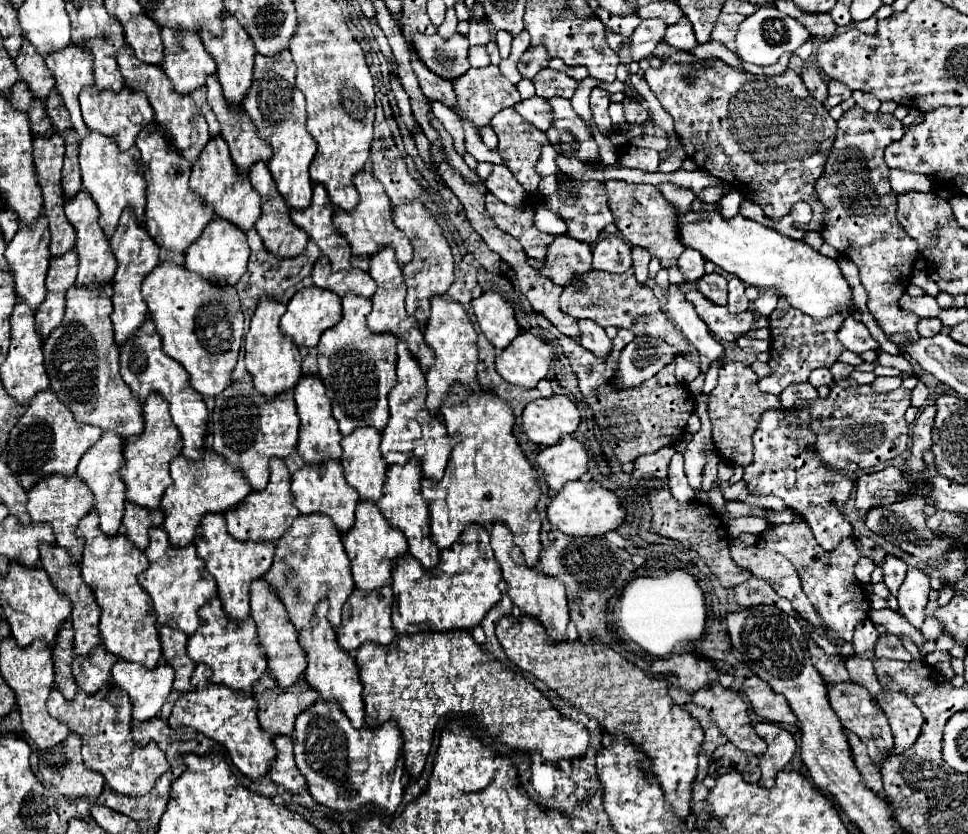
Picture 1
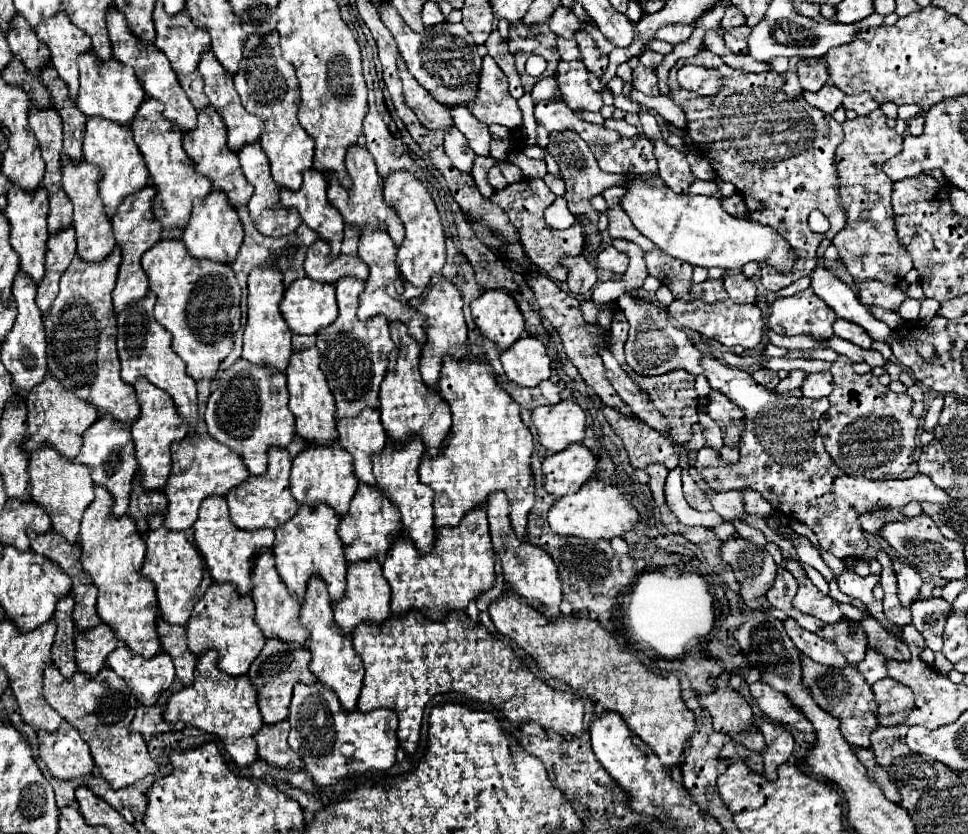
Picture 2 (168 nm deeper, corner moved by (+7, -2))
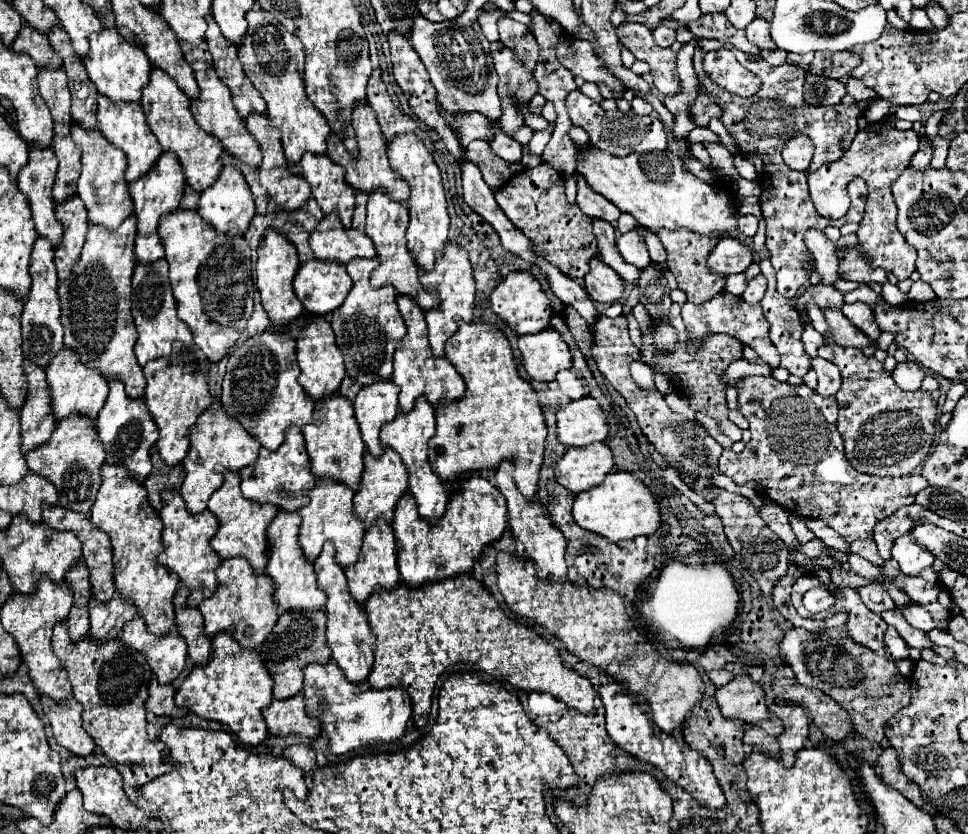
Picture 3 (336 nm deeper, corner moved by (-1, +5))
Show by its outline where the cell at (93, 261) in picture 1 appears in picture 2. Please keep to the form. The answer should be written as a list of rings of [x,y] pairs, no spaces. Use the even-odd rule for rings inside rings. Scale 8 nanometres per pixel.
[[[65,153],[61,155],[61,163],[63,163],[63,191],[67,193],[67,197],[73,203],[73,229],[77,233],[77,255],[85,261],[85,263],[101,263],[109,257],[109,253],[113,251],[113,247],[117,245],[113,239],[113,231],[111,231],[111,219],[105,215],[103,211],[103,201],[97,193],[97,181],[99,181],[99,169],[95,169],[93,165],[87,165],[85,161],[81,161],[79,165],[73,165],[69,161],[69,157],[65,157]]]

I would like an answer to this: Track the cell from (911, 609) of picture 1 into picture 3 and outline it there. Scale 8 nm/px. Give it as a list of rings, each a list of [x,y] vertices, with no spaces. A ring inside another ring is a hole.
[[[909,534],[893,544],[893,558],[899,562],[901,572],[907,576],[917,576],[935,560],[933,554],[929,554],[929,550],[925,550],[923,546],[917,546],[917,542],[909,538]]]

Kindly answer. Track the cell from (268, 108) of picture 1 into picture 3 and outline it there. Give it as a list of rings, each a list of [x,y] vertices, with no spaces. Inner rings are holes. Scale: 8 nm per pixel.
[[[255,4],[247,14],[247,32],[245,42],[239,46],[239,60],[243,64],[245,74],[253,82],[253,86],[261,92],[267,102],[267,114],[271,126],[281,130],[281,140],[285,148],[287,162],[295,164],[301,160],[303,152],[311,150],[315,154],[325,154],[325,140],[329,136],[329,124],[325,116],[307,100],[303,86],[303,64],[305,52],[301,40],[295,34],[289,34],[279,20],[275,20],[269,12],[265,12],[259,4]]]

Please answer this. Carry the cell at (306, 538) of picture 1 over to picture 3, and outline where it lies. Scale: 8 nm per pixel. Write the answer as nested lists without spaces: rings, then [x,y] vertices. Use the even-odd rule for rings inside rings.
[[[319,478],[317,486],[309,494],[309,504],[299,510],[299,516],[303,518],[299,542],[309,562],[313,562],[321,554],[321,548],[327,540],[331,540],[337,548],[337,554],[335,554],[337,564],[347,568],[353,562],[357,562],[365,526],[361,526],[361,522],[357,522],[357,516],[353,514],[353,490],[349,490],[347,486],[341,486],[339,482],[329,482],[329,478]]]

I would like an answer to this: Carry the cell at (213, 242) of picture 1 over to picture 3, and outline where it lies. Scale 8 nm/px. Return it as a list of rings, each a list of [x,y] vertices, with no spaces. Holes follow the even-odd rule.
[[[223,166],[221,174],[217,176],[217,182],[213,186],[209,186],[209,190],[205,190],[205,194],[201,194],[197,210],[199,210],[201,218],[207,220],[217,232],[243,236],[253,220],[255,204],[253,204],[253,194],[249,190],[249,184],[245,182],[245,176],[241,174],[241,170],[235,166]]]

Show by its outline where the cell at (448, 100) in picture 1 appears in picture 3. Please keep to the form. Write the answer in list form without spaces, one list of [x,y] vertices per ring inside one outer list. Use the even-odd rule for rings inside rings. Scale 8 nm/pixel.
[[[493,124],[493,128],[495,128],[495,138],[489,142],[493,152],[507,162],[521,162],[521,144],[503,134],[503,130],[497,124]]]

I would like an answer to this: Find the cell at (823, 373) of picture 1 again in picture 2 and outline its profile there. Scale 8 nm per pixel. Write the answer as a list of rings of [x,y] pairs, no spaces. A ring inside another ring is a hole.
[[[811,373],[811,375],[805,379],[801,391],[803,391],[805,397],[813,397],[813,399],[829,397],[831,391],[833,391],[831,373]]]

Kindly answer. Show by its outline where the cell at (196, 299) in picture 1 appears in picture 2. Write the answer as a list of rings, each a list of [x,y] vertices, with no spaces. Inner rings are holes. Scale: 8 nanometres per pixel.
[[[159,241],[141,259],[149,279],[149,291],[157,295],[155,319],[171,335],[171,349],[185,361],[195,381],[213,379],[221,361],[233,349],[233,337],[241,323],[241,289],[229,265],[215,261],[193,261],[181,241]]]

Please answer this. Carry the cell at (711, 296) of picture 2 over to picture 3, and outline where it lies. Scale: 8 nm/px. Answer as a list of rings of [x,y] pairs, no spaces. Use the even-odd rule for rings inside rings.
[[[731,274],[731,276],[727,278],[725,290],[731,292],[731,294],[735,294],[735,296],[741,296],[741,294],[745,292],[745,286],[747,286],[745,274]]]

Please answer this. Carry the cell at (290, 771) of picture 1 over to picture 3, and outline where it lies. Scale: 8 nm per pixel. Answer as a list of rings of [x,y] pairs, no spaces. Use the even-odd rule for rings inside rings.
[[[297,694],[287,700],[273,698],[271,706],[265,710],[265,720],[267,720],[269,734],[277,734],[277,736],[301,734],[313,738],[321,732],[321,726],[317,726],[317,722],[313,722],[305,714],[303,694]]]

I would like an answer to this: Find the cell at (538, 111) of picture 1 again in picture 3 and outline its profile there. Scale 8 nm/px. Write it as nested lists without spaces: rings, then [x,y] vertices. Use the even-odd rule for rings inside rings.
[[[573,90],[567,96],[567,110],[573,120],[573,124],[583,126],[583,130],[589,134],[591,144],[617,156],[633,154],[633,152],[653,152],[653,150],[665,150],[667,148],[667,132],[663,122],[657,116],[639,116],[633,110],[629,114],[619,110],[603,110],[597,102],[581,94],[579,90]]]

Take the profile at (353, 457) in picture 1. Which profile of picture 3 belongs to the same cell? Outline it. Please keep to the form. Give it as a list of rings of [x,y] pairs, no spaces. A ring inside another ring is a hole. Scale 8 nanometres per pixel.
[[[389,380],[373,382],[373,386],[363,386],[353,406],[367,450],[373,456],[381,456],[379,430],[397,414],[397,386],[393,386]]]

